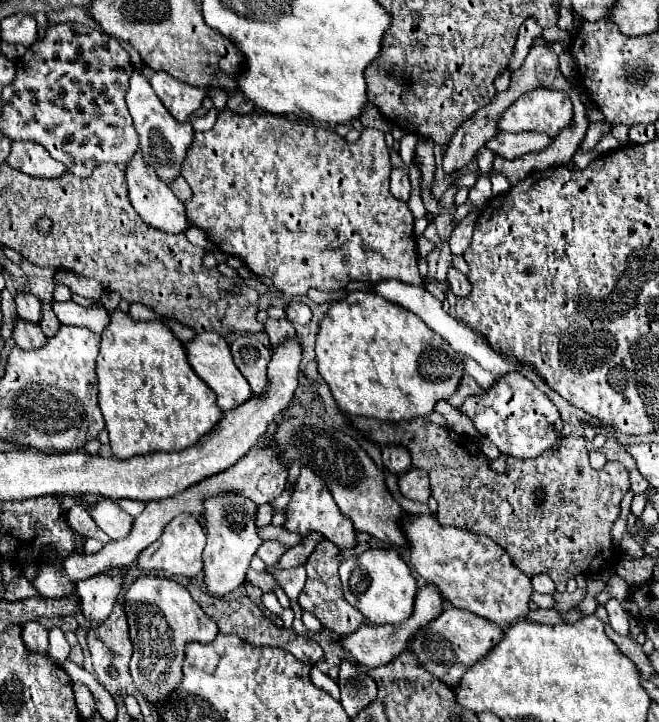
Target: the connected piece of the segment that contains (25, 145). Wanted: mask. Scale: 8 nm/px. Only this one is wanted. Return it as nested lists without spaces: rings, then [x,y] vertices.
[[[13,142],[7,164],[19,172],[37,178],[59,178],[65,172],[65,166],[49,156],[49,152],[37,142]]]

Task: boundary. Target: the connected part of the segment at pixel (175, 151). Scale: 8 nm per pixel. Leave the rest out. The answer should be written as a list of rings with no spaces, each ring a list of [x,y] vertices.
[[[137,72],[131,76],[131,88],[127,92],[127,108],[135,122],[135,130],[139,134],[139,148],[143,150],[145,162],[157,170],[157,176],[163,182],[171,182],[173,178],[181,174],[181,162],[185,158],[187,148],[191,146],[191,140],[193,140],[191,124],[189,122],[181,124],[173,120],[173,116],[167,112],[167,108],[161,104],[161,100],[153,92],[147,76]]]

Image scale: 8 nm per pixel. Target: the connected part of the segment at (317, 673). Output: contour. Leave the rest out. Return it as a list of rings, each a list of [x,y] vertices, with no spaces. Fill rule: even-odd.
[[[313,666],[313,670],[311,670],[311,684],[327,690],[329,694],[333,694],[333,698],[339,698],[339,686],[327,674],[323,674],[317,666]]]

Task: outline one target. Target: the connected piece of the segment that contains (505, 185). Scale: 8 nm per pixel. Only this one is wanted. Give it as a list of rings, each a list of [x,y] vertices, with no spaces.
[[[492,170],[489,178],[491,178],[491,190],[493,195],[499,196],[499,194],[505,194],[507,190],[511,189],[508,179],[501,173]]]

